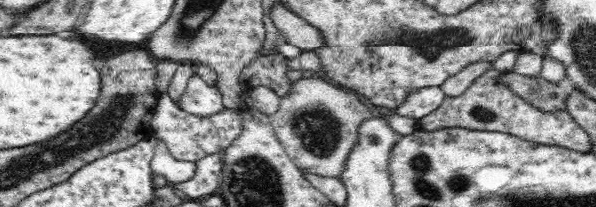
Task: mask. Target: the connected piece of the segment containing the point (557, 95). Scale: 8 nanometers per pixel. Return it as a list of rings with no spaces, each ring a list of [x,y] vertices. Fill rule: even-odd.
[[[513,71],[500,73],[497,79],[499,83],[507,85],[515,94],[546,113],[565,109],[566,97],[575,91],[570,85],[560,87],[559,84],[554,85],[541,76],[524,77]]]

